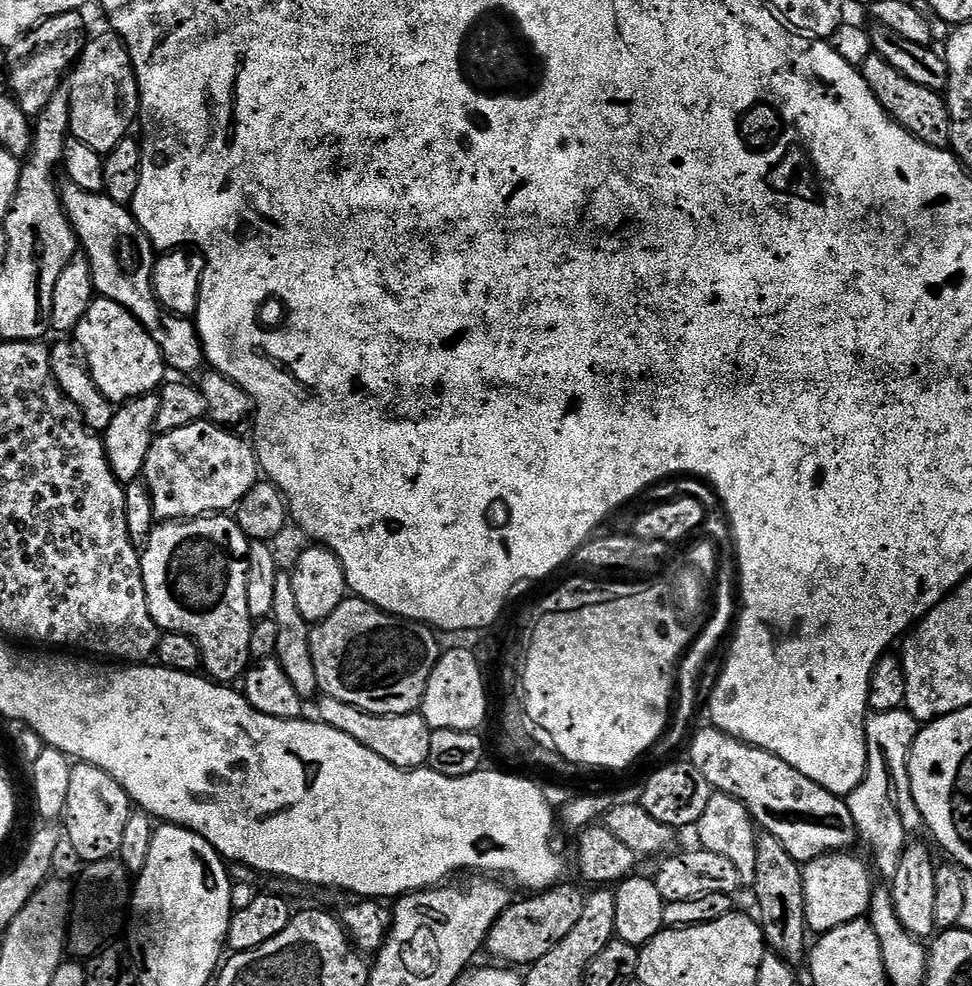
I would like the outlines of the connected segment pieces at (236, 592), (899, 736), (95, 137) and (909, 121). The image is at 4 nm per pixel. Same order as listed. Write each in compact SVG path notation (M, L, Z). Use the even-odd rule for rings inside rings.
M213 514L211 516L199 516L196 520L169 520L155 525L149 534L148 542L140 552L140 565L142 566L142 582L146 590L146 602L150 606L150 614L154 618L156 627L164 632L177 632L190 637L198 646L202 668L211 679L217 682L233 682L243 676L250 667L250 630L253 626L253 618L250 614L250 606L246 606L246 578L248 577L248 535L236 525L235 519L228 514Z
M904 708L893 712L872 712L869 715L864 729L866 730L866 742L868 743L868 765L864 771L864 781L846 797L848 809L854 818L859 839L865 840L872 847L871 859L877 873L885 876L885 881L890 882L898 874L898 864L904 854L908 832L904 824L908 824L917 815L916 803L910 790L910 774L908 773L908 755L916 741L918 722Z
M111 30L87 41L66 84L70 106L71 139L90 146L90 150L107 154L118 142L129 139L128 132L140 114L140 84L124 41Z
M875 54L866 58L866 62L859 69L864 75L866 86L870 86L874 98L878 98L882 110L886 110L891 120L901 124L914 139L920 140L926 146L947 149L951 145L952 119L948 113L947 99L939 91L912 82L905 74L894 70L888 61Z

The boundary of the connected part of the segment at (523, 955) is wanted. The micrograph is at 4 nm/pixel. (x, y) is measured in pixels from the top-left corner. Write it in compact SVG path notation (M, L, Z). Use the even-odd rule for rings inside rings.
M564 882L546 892L529 895L529 900L517 899L509 904L498 922L494 922L486 941L486 952L496 959L493 961L504 966L531 966L538 962L538 958L550 954L550 950L554 950L554 946L558 946L558 942L570 934L578 918L582 918L585 897L583 891L580 893Z

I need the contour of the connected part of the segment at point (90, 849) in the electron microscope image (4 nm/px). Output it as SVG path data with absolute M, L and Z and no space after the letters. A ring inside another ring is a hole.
M79 762L72 764L70 790L64 803L62 828L66 833L67 843L68 840L72 843L73 850L84 862L111 860L119 853L122 834L133 811L134 805L128 799L126 790L122 790L122 786L118 786L118 782L114 782L114 778L106 774L106 770L98 770L98 766Z

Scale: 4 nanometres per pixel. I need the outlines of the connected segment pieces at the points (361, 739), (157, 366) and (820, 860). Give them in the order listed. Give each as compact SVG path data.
M321 695L319 700L320 705L316 708L317 714L315 713L319 723L330 726L334 730L342 730L342 734L350 734L354 742L366 746L366 750L374 750L378 758L386 758L386 762L399 768L411 770L427 765L430 758L430 738L434 730L419 711L397 716L375 716L358 710L346 702L338 702L338 698Z
M103 298L93 299L90 310L86 310L84 317L76 323L75 336L75 347L84 357L84 362L88 366L98 390L102 390L102 394L106 394L106 398L112 405L123 406L130 400L138 400L141 396L155 393L165 383L166 365L158 342L154 342L154 338L150 338L148 331L126 309L118 306L118 302Z
M848 850L825 854L803 865L809 933L823 934L843 924L867 917L868 910L872 907L874 872L867 859L859 860L858 857L851 856L852 854Z

